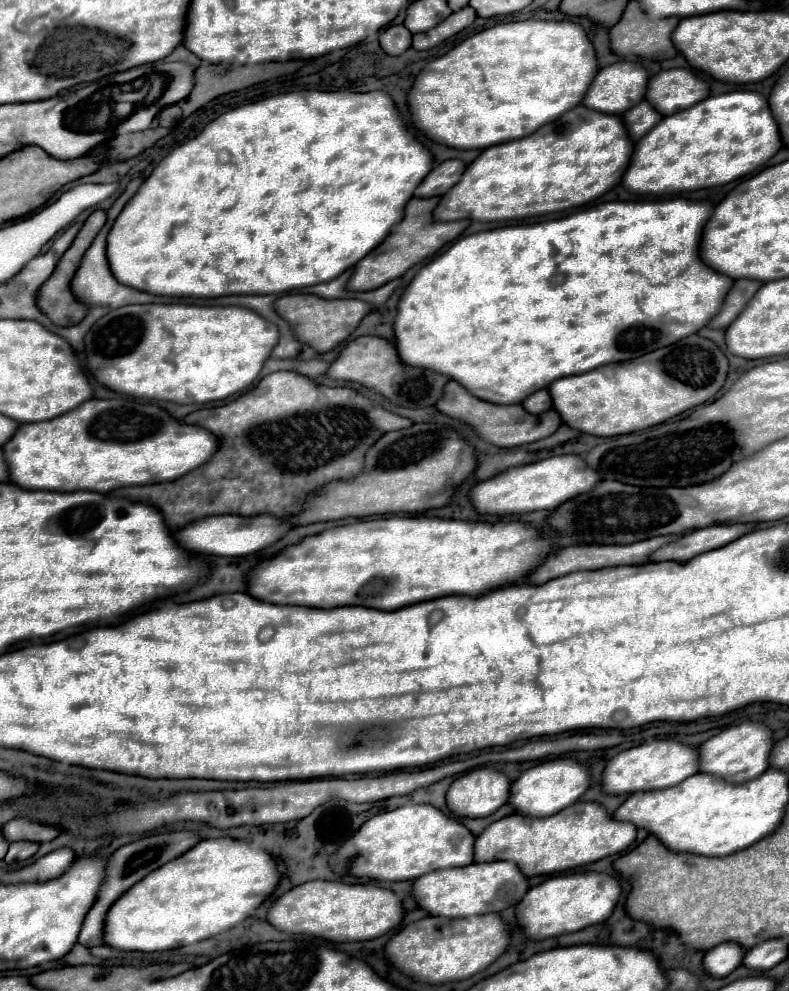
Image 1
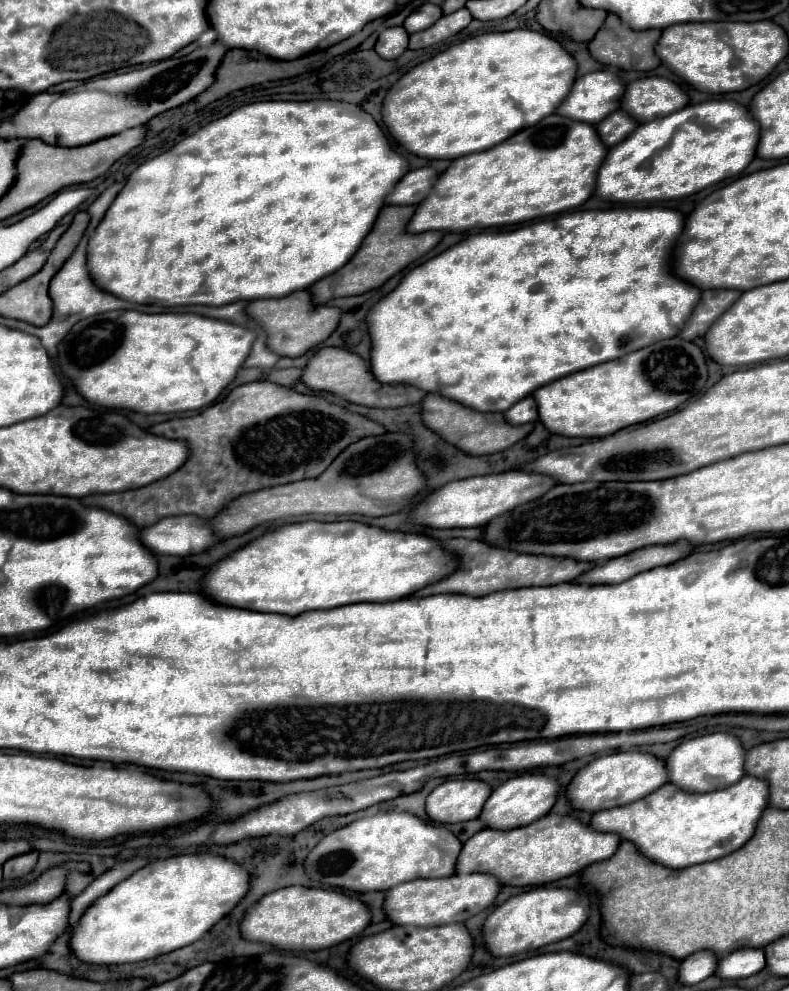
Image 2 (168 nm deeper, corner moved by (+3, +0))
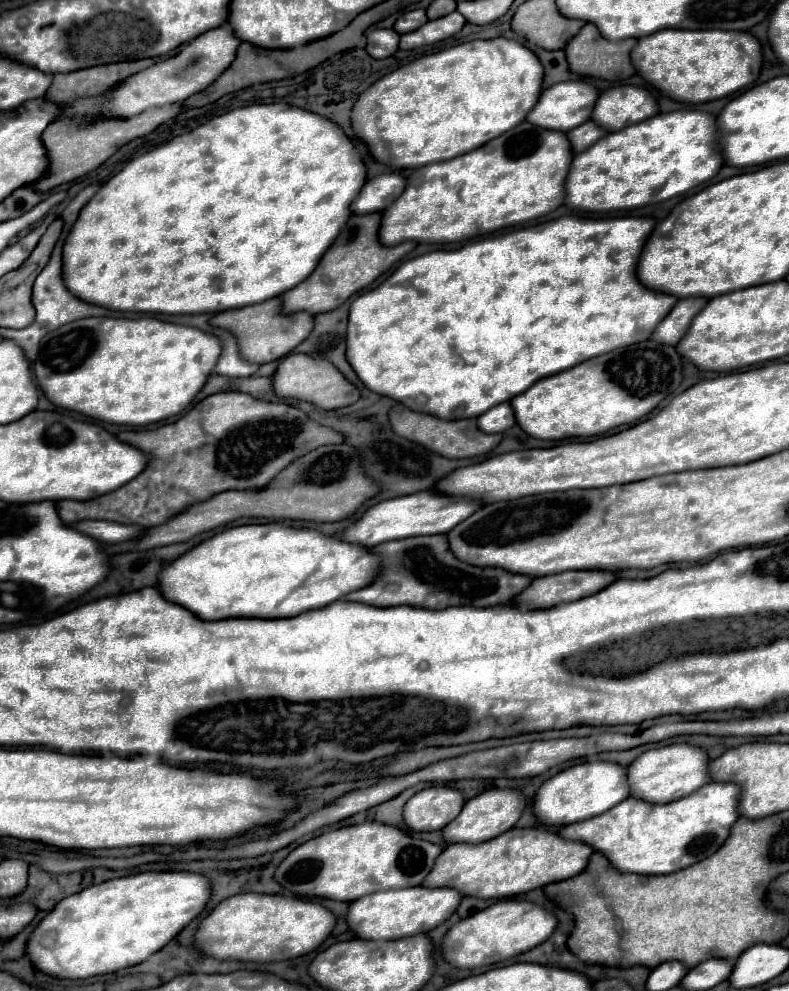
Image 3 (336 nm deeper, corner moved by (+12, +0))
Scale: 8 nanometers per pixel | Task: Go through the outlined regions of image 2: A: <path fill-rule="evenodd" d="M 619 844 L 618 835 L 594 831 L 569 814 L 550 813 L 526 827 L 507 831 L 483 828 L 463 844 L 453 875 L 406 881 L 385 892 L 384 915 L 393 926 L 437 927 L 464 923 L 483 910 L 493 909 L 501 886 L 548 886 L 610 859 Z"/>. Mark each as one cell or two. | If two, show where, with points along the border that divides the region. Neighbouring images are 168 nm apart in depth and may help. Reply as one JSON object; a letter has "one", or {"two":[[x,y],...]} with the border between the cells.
{"A":{"two":[[454,874],[468,872],[490,874],[500,886]]}}

